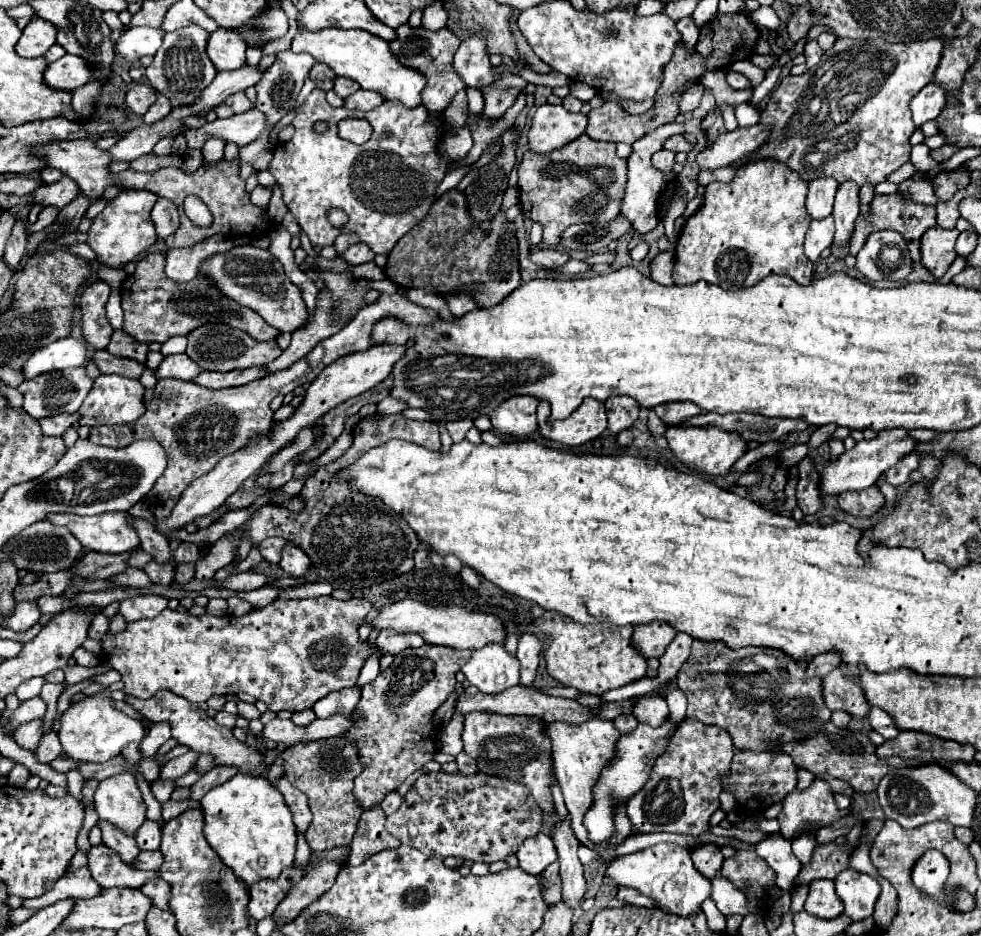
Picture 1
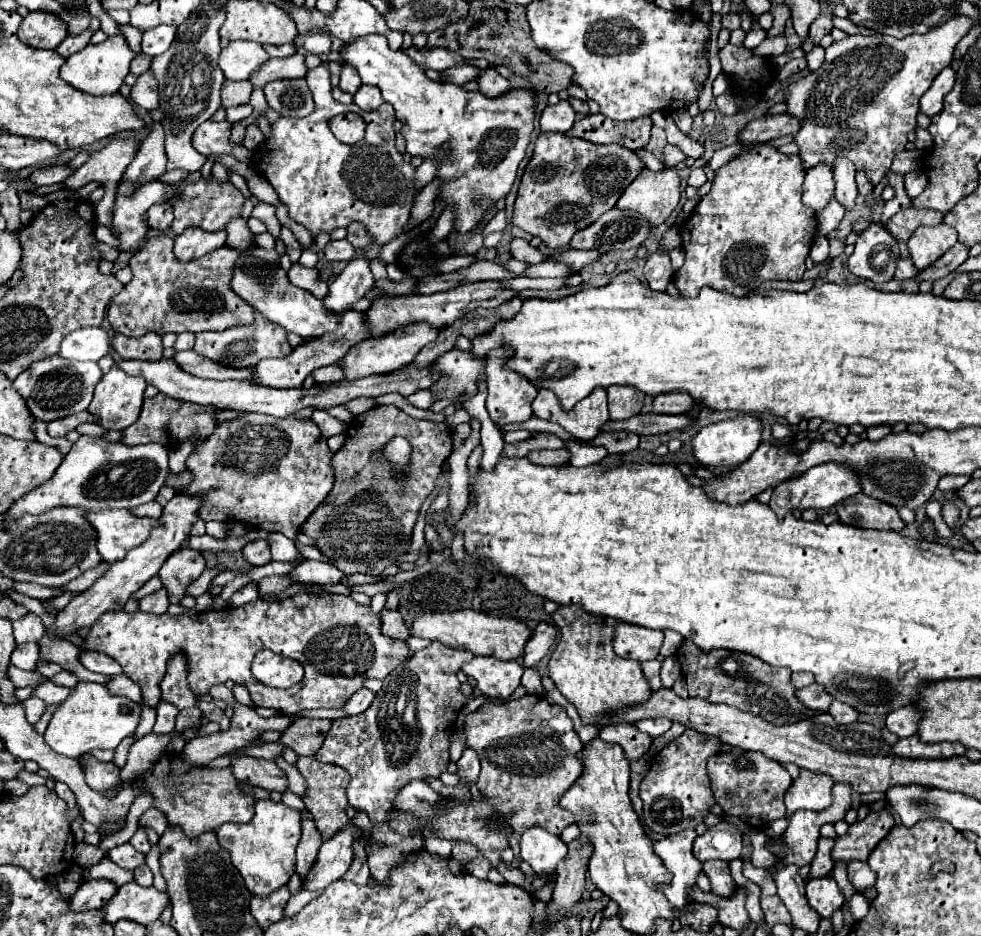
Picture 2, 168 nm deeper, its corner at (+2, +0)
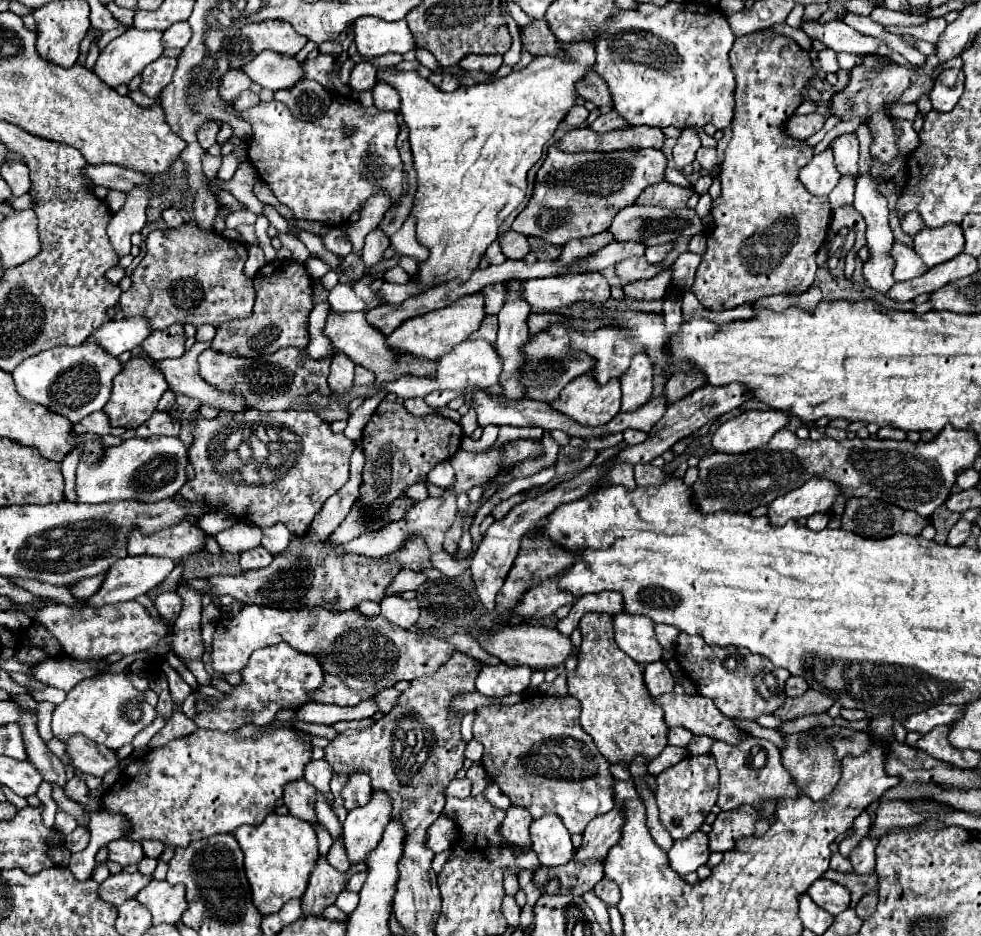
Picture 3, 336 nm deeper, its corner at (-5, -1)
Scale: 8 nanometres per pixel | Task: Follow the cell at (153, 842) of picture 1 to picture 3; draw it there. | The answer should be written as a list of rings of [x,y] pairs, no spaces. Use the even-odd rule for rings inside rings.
[[[146,839],[146,841],[142,841],[140,845],[142,845],[142,849],[144,849],[144,855],[146,855],[146,857],[154,857],[154,859],[158,859],[158,857],[160,857],[160,853],[162,853],[162,843],[160,843],[160,841]]]

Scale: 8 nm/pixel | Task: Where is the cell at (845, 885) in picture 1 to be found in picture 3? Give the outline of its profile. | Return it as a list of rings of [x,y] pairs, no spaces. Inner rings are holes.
[[[864,837],[858,847],[850,853],[850,863],[852,863],[852,869],[854,873],[874,873],[876,869],[876,855],[874,855],[874,849],[876,849],[876,843],[878,839],[874,837]]]

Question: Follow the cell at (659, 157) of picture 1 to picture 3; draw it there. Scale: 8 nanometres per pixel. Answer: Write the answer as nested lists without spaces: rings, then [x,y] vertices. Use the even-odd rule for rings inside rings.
[[[684,129],[682,135],[678,137],[678,143],[672,149],[672,159],[674,159],[676,167],[682,169],[682,167],[690,165],[694,161],[694,157],[696,157],[698,147],[700,147],[698,135],[692,129]]]

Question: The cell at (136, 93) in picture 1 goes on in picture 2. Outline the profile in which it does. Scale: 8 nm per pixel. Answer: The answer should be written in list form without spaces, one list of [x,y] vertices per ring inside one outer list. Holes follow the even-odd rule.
[[[151,70],[141,74],[137,82],[131,88],[131,100],[139,104],[145,110],[153,110],[159,106],[159,96],[157,96],[157,80]]]

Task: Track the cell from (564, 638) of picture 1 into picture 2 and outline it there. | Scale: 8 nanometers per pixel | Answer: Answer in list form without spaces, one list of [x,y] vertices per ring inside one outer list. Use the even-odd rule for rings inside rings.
[[[573,604],[561,606],[551,620],[559,628],[561,636],[549,660],[549,676],[559,692],[577,708],[585,726],[593,724],[601,728],[603,724],[609,724],[607,718],[615,710],[643,704],[651,698],[651,688],[643,678],[639,662],[619,658],[613,652],[613,634],[617,624],[613,618],[597,618]]]

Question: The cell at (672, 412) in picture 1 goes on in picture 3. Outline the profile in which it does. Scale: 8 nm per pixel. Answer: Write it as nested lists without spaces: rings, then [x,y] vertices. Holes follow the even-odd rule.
[[[678,373],[678,375],[672,375],[666,383],[666,389],[664,389],[664,399],[666,399],[666,405],[668,403],[676,403],[678,399],[684,399],[686,395],[690,395],[692,391],[696,391],[698,387],[702,387],[706,381],[704,381],[704,375],[702,373]]]

